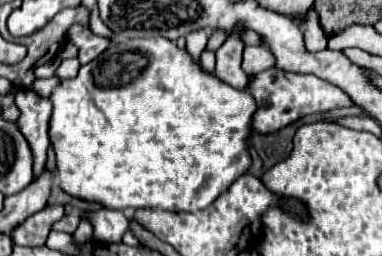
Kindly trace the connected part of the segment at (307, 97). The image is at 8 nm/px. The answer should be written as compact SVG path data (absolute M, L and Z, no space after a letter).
M268 68L268 70L262 70L256 76L252 76L248 90L254 96L256 106L258 106L258 110L254 112L254 118L252 118L252 130L258 134L278 132L280 128L286 128L288 124L300 120L306 114L328 112L334 108L352 106L352 100L348 100L348 96L340 88L336 88L312 74L294 74L294 72L286 72L286 70L278 70L278 68Z

